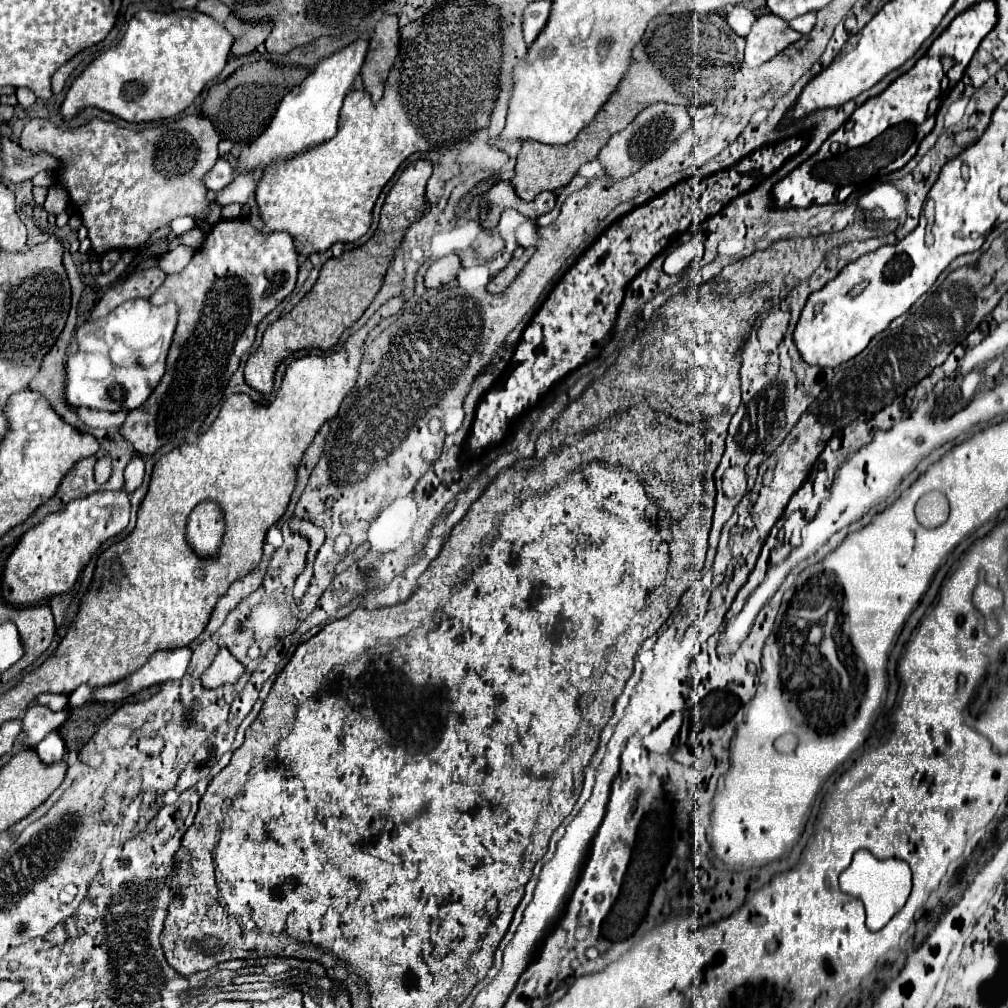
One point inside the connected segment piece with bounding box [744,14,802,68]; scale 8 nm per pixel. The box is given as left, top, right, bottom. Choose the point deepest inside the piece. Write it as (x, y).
(769, 35)

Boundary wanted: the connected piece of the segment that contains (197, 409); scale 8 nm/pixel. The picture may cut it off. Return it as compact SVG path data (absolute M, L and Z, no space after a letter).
M220 220L214 224L204 240L204 244L194 252L190 264L178 272L166 276L164 284L152 294L152 304L164 304L174 300L178 304L178 326L174 332L174 342L168 352L166 374L162 376L160 384L154 388L152 396L144 402L142 412L128 412L124 424L120 426L122 438L132 446L134 452L148 456L154 454L168 442L182 442L188 434L198 432L204 424L210 408L214 408L222 392L238 370L242 354L254 342L256 326L260 320L272 312L292 290L296 284L296 270L298 270L298 256L292 244L292 238L286 232L272 232L264 234L258 232L248 220Z

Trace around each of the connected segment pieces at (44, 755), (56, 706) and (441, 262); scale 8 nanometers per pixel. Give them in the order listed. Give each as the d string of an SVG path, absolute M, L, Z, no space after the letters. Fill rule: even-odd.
M58 732L48 734L38 746L36 746L36 754L44 764L52 764L52 762L60 762L62 756L66 752L64 740L58 736Z
M40 694L36 698L36 702L42 706L48 706L50 710L56 712L56 710L64 710L68 706L68 696L64 696L64 694Z
M448 254L444 258L438 258L430 264L424 276L426 288L438 288L442 284L448 284L450 280L456 278L456 272L460 270L460 258L456 254Z

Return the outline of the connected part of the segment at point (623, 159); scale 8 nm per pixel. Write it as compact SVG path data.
M654 102L648 108L644 108L624 130L612 134L608 144L600 150L598 158L606 166L606 174L614 180L628 178L638 168L642 168L646 162L658 158L682 132L686 132L692 124L692 116L686 106L668 104L668 102Z

